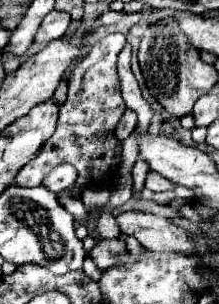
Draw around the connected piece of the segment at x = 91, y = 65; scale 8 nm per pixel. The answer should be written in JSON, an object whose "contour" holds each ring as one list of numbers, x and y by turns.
{"contour":[[122,33,106,35,72,67,68,77,68,99,60,105,56,133,42,145,36,157,18,171,16,185,36,187,50,169,62,163,70,163,78,169,78,187,104,187,114,183,116,169,120,165,120,143,114,137,114,129,126,109,116,75,116,57,124,45,126,37]]}

